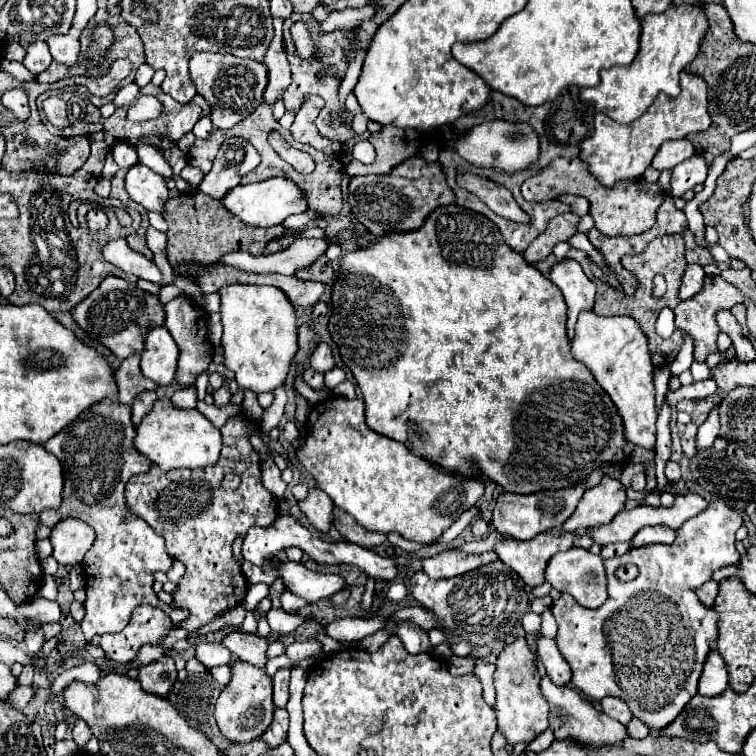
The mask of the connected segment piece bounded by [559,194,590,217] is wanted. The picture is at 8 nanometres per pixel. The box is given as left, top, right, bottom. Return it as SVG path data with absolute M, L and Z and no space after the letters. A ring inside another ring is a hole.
M566 194L561 195L559 200L569 205L571 212L580 215L580 217L589 213L590 203L585 197Z

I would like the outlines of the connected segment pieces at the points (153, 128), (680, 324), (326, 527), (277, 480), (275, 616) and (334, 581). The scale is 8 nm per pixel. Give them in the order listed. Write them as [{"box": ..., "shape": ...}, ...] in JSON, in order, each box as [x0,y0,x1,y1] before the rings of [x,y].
[{"box":[84,83,210,149],"shape":[[[148,83],[146,87],[142,87],[139,94],[153,95],[160,100],[162,105],[164,105],[164,113],[162,113],[162,117],[160,117],[158,121],[152,121],[152,123],[132,123],[126,119],[128,106],[120,107],[110,118],[98,121],[98,119],[101,119],[101,116],[99,116],[100,112],[96,109],[96,107],[94,107],[94,105],[92,105],[92,103],[90,103],[88,99],[85,100],[85,102],[88,103],[88,112],[86,112],[84,121],[87,123],[103,123],[104,130],[115,139],[118,139],[118,141],[126,141],[129,143],[129,140],[133,140],[135,142],[136,139],[139,139],[140,142],[146,143],[146,145],[156,145],[156,149],[172,149],[172,147],[176,147],[176,145],[178,145],[178,141],[180,141],[186,133],[190,133],[190,131],[192,131],[192,127],[196,125],[196,121],[198,121],[198,119],[202,119],[202,117],[210,115],[210,105],[208,105],[208,103],[204,101],[204,97],[200,97],[200,95],[196,95],[190,103],[178,103],[178,101],[175,101],[170,95],[162,92],[160,87],[155,87],[152,83]]]},{"box":[674,277,746,363],"shape":[[[706,277],[704,279],[704,287],[700,293],[696,293],[692,299],[686,299],[686,301],[680,301],[678,307],[674,309],[676,313],[676,327],[682,329],[682,331],[688,331],[694,339],[694,359],[698,363],[702,363],[706,359],[706,355],[710,353],[716,353],[718,351],[718,345],[716,345],[716,339],[718,339],[718,325],[716,325],[716,311],[718,309],[730,309],[734,303],[744,303],[746,297],[736,291],[734,287],[730,289],[728,287],[730,283],[726,283],[722,277]]]},{"box":[300,489,334,535],"shape":[[[310,489],[308,497],[304,501],[300,501],[300,509],[308,517],[310,525],[316,531],[328,535],[328,531],[330,531],[330,527],[334,523],[334,513],[332,513],[334,503],[332,503],[332,499],[324,491]]]},{"box":[262,457,286,499],"shape":[[[270,457],[262,461],[262,483],[264,483],[264,487],[266,487],[272,495],[276,495],[278,499],[284,497],[286,483],[282,481],[280,469],[276,467],[276,463],[274,463]]]},{"box":[266,608,325,635],"shape":[[[271,608],[266,617],[271,630],[279,635],[287,635],[293,632],[298,626],[307,620],[315,620],[320,625],[325,625],[324,620],[316,620],[313,616],[304,617],[289,614],[282,608]]]},{"box":[276,561,346,605],"shape":[[[282,561],[276,575],[284,579],[288,591],[302,597],[308,605],[314,605],[346,587],[346,579],[338,573],[310,571],[302,563],[292,561]]]}]

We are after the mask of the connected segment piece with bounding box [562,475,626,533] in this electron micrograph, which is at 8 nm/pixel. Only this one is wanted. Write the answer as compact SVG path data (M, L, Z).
M604 475L598 485L584 491L576 511L566 519L562 529L568 533L576 533L582 529L610 523L616 517L616 513L624 509L626 503L624 491L626 487L618 479Z

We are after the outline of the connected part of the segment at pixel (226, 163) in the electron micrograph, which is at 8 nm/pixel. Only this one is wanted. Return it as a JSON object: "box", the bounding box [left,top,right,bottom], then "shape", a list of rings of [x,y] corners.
{"box":[198,137,258,199],"shape":[[[230,137],[220,145],[212,171],[204,177],[198,189],[212,195],[214,199],[222,199],[228,193],[228,189],[240,183],[242,175],[254,171],[258,165],[258,151],[242,137]]]}

